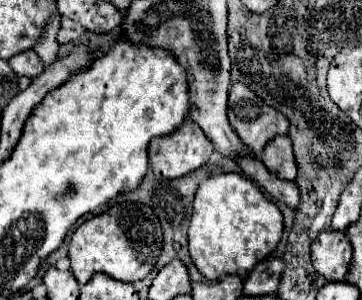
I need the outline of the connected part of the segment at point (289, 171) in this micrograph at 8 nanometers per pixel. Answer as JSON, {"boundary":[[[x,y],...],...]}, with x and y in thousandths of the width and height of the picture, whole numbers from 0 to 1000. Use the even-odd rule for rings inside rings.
{"boundary":[[[757,457],[751,470],[740,470],[740,483],[718,510],[718,530],[735,550],[735,563],[762,590],[812,603],[818,543],[812,543],[807,483],[796,457]]]}

